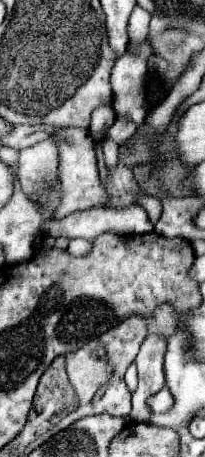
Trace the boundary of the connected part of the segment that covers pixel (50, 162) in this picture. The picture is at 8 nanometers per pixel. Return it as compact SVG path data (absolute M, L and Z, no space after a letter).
M46 140L20 151L17 175L22 191L34 199L42 185L56 181L59 152L55 140Z

